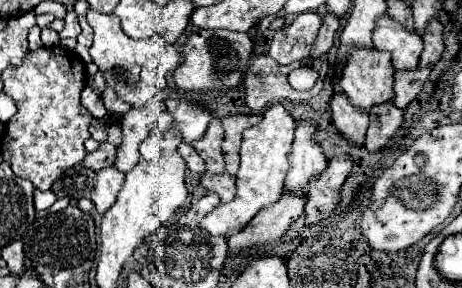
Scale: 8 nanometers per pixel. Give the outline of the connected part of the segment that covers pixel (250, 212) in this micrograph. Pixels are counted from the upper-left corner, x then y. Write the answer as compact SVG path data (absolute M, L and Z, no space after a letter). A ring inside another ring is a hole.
M281 104L269 106L267 112L263 114L263 120L257 126L243 132L241 168L237 172L237 196L227 204L219 204L211 214L207 214L201 220L203 230L207 230L211 236L225 238L231 232L243 230L259 210L275 204L283 196L285 176L291 168L289 152L293 144L293 132L295 132L295 120Z

